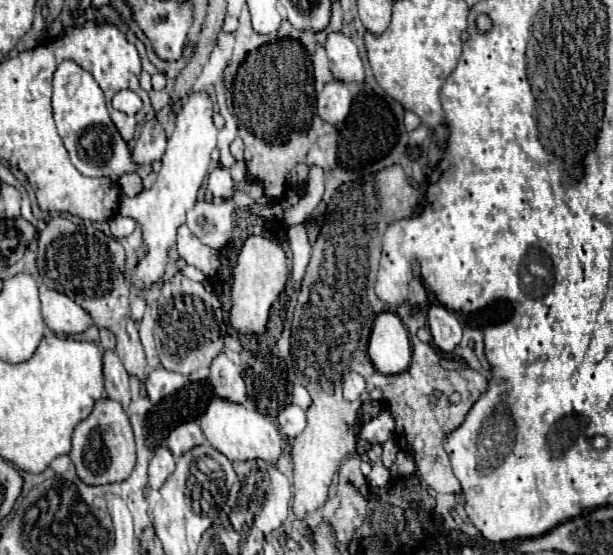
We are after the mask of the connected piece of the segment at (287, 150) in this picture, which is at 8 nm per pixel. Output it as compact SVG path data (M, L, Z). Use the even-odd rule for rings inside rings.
M239 129L239 137L243 139L245 143L245 163L247 163L247 173L251 179L255 181L261 181L263 187L265 187L265 193L271 195L271 197L281 197L285 193L285 173L289 167L293 167L295 163L301 163L305 161L305 155L307 151L311 149L311 141L307 137L307 131L303 133L293 133L289 143L287 145L269 145L265 143L263 139L257 139L253 133L245 131L245 129Z

